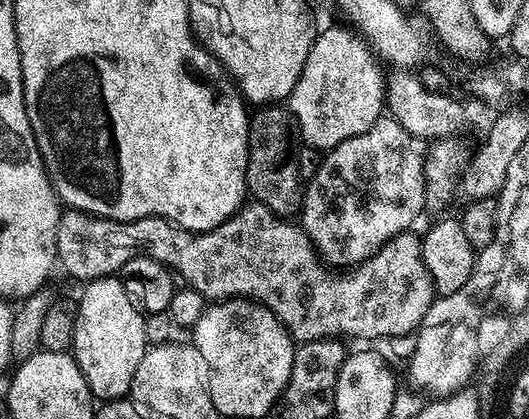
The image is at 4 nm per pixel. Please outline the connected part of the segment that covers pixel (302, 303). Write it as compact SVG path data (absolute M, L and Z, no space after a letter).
M259 203L245 204L236 210L234 216L208 233L193 233L190 229L179 228L164 217L108 221L105 217L89 217L77 209L68 209L60 215L56 255L59 268L64 268L70 276L77 277L80 283L119 274L123 265L130 263L130 259L149 257L182 275L188 288L198 291L209 302L243 299L265 305L282 322L293 342L365 337L368 340L365 342L372 343L375 337L404 337L407 333L415 334L426 311L432 306L432 280L422 259L421 238L414 234L415 232L409 231L391 237L365 261L359 262L355 267L336 271L340 273L332 277L325 258L312 244L304 226Z

